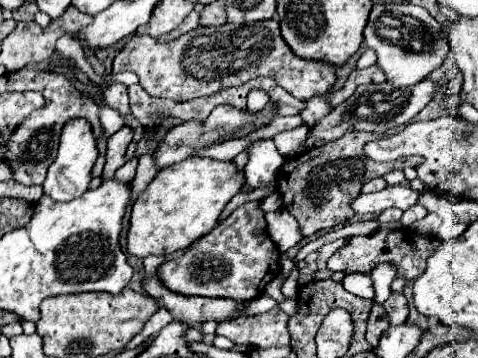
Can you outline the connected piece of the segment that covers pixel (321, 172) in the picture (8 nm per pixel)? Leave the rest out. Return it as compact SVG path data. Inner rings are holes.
M345 132L339 140L321 148L311 148L281 168L277 176L277 190L285 210L297 218L305 236L313 236L319 230L331 230L351 220L355 216L351 202L361 194L363 184L391 170L391 164L377 164L365 158L363 146L371 140L373 136L367 132ZM319 202L321 210L317 208Z

